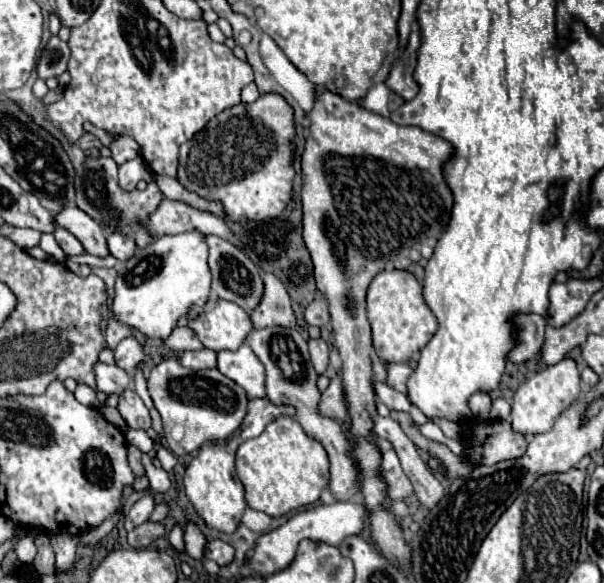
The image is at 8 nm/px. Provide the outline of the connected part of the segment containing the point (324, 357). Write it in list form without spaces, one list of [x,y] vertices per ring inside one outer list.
[[[309,339],[309,353],[317,373],[323,373],[329,365],[329,347],[323,339]]]

